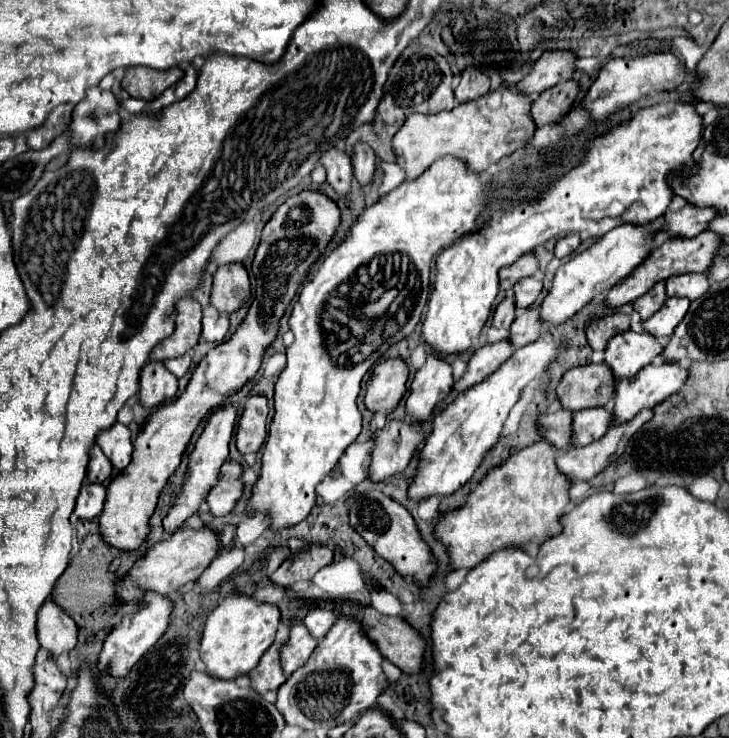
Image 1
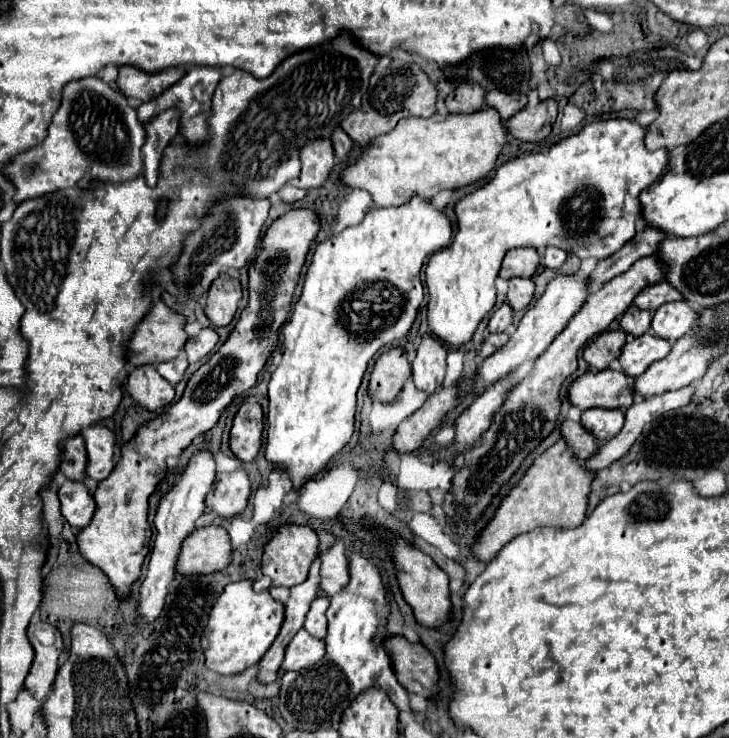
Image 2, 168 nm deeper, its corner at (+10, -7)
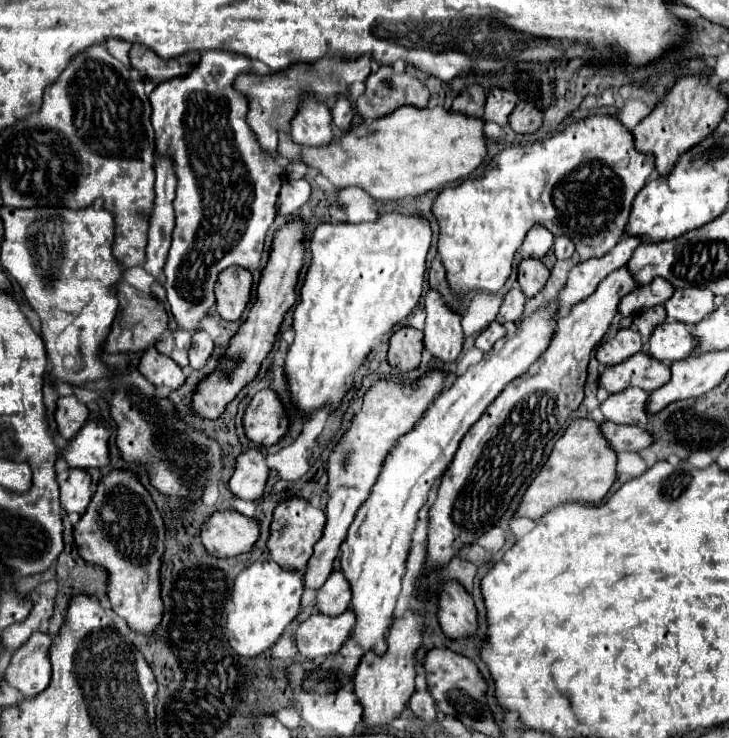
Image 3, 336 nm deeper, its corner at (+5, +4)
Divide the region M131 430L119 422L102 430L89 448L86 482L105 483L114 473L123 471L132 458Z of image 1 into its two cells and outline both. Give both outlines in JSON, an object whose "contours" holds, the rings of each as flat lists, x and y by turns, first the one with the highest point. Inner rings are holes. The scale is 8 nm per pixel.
{"contours":[[[119,422,114,423,109,429,102,430,95,439,95,444,109,459,115,473,123,471,131,461,133,452,131,440,131,430]],[[95,444,89,448,89,460,86,470,86,482,105,483,115,473,114,467,100,447]]]}

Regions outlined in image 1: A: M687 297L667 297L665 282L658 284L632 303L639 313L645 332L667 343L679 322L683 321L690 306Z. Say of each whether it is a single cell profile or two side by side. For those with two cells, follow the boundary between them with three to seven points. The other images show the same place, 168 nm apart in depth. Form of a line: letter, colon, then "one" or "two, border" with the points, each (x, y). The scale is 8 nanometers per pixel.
A: two, border (668, 297), (656, 311), (643, 323)

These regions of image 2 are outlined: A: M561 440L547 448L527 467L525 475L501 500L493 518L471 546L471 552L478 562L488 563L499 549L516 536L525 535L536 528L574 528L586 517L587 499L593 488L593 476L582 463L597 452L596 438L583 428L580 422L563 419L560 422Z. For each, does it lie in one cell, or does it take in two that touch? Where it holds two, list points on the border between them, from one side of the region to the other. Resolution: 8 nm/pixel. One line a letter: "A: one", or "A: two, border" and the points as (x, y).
A: two, border (562, 438), (568, 450), (581, 463)

